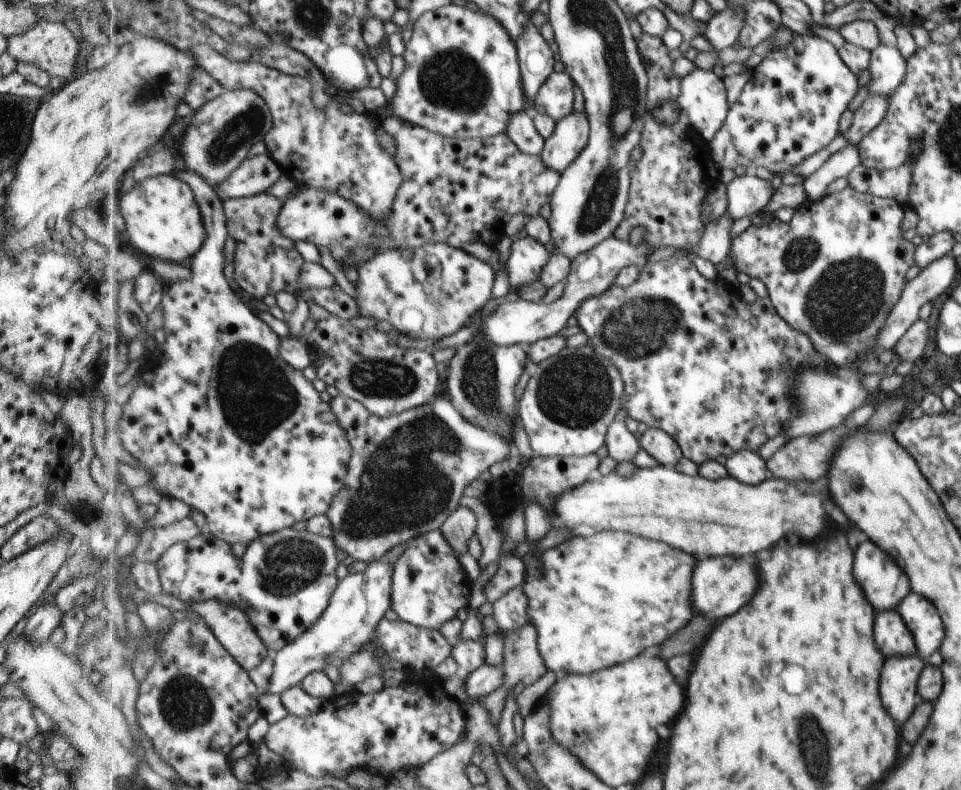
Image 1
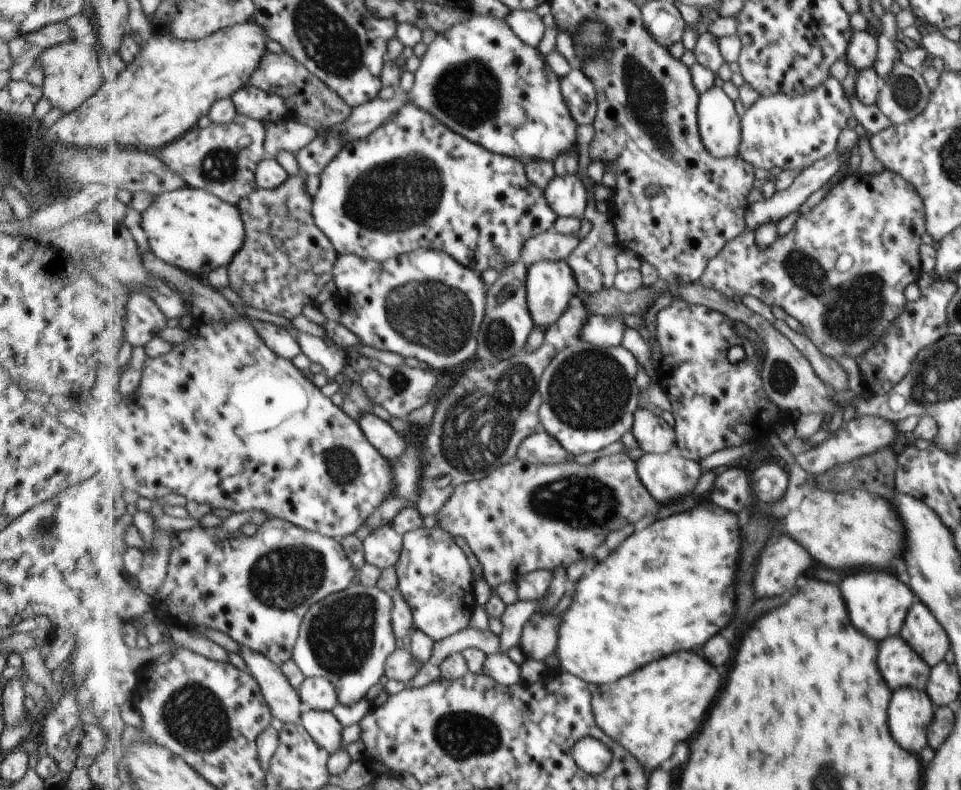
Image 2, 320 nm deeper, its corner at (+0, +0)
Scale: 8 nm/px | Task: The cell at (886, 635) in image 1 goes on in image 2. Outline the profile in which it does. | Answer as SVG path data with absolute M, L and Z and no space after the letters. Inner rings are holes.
M898 635L878 641L878 644L879 672L883 672L883 680L887 680L889 689L909 687L923 691L931 666L917 656Z

